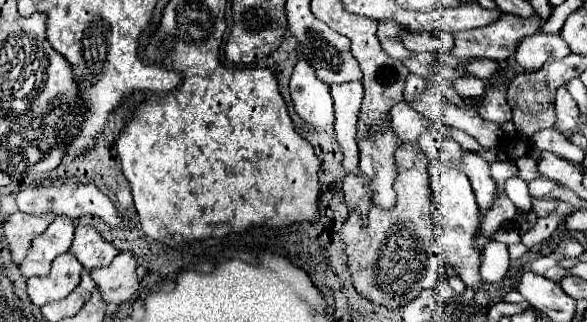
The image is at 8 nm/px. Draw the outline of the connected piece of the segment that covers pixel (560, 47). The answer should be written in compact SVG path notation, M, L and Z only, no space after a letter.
M534 34L524 38L516 50L516 62L524 70L540 70L548 58L564 58L568 56L568 44L560 38L560 34Z

